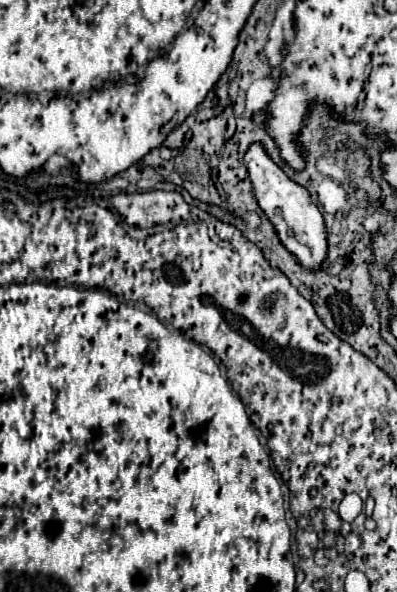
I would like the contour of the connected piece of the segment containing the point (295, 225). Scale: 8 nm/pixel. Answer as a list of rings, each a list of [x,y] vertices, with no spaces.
[[[252,145],[246,153],[246,167],[254,185],[254,195],[274,225],[282,245],[298,259],[302,267],[308,271],[320,271],[326,263],[326,251],[328,251],[328,239],[326,239],[326,227],[324,219],[320,217],[320,211],[314,203],[310,203],[310,195],[304,187],[296,185],[286,177],[286,173],[266,155],[262,145]]]

